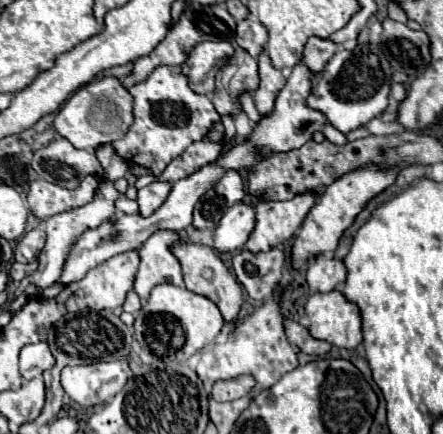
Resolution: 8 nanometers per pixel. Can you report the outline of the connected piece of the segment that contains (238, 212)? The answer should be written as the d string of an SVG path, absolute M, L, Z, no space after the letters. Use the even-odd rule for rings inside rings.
M246 203L232 205L214 231L216 251L240 251L256 227L256 209Z

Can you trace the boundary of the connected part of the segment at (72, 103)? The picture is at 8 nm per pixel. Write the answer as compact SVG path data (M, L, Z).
M102 77L80 87L60 109L54 119L54 129L58 135L68 139L76 149L96 149L104 143L114 143L122 139L132 121L132 95L122 87L116 77Z

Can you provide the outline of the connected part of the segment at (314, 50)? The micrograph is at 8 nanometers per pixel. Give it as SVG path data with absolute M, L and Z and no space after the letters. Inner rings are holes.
M310 37L308 43L306 43L306 51L302 55L302 61L310 67L310 71L314 73L320 73L328 59L340 49L338 43L334 43L332 39L322 39L322 37Z

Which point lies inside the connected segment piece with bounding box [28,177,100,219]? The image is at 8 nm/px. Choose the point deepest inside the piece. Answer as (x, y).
(45, 199)

